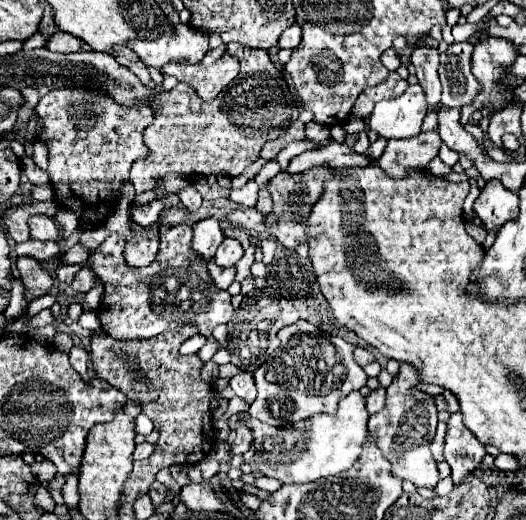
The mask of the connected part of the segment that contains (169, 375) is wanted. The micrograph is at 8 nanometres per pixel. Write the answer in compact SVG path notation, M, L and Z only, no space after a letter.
M176 330L132 342L118 342L106 334L100 334L90 342L92 366L98 378L108 380L128 398L138 400L142 412L154 422L154 428L160 432L154 454L148 458L154 474L162 468L170 468L172 464L198 464L208 456L214 444L210 414L214 388L200 380L202 360L196 354L182 356L178 352L182 342L184 338Z

